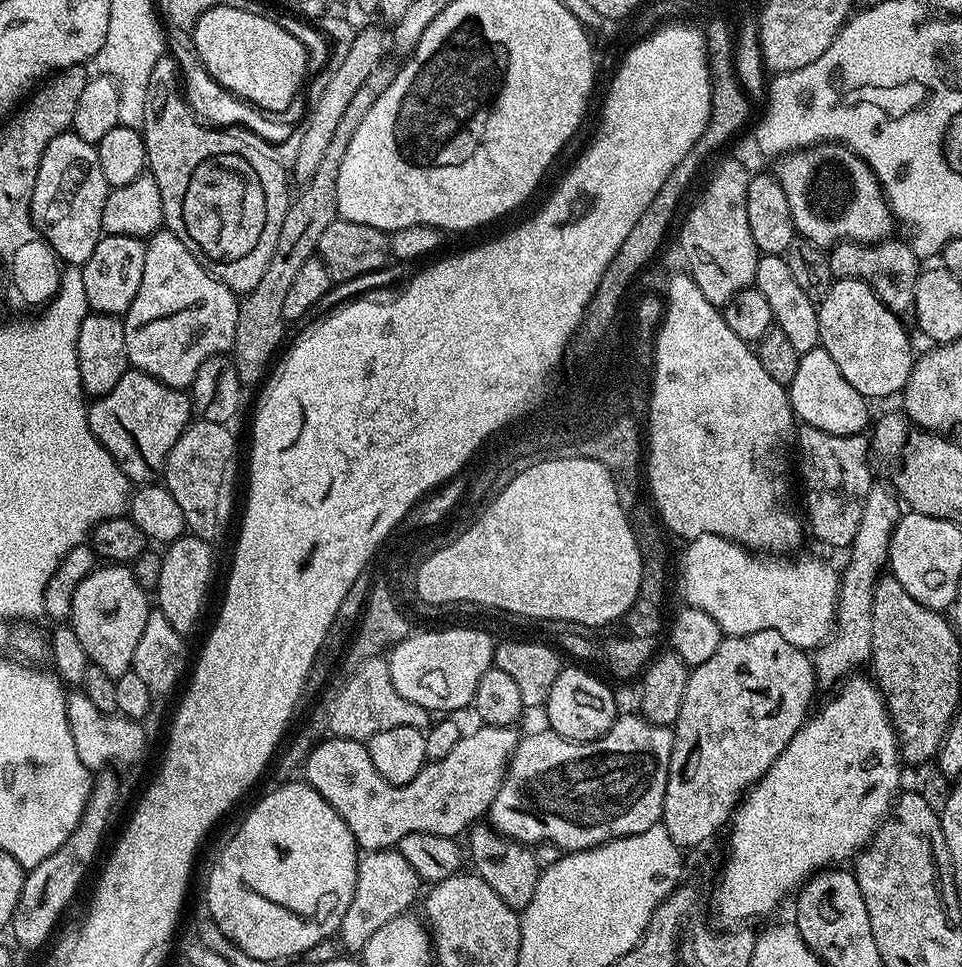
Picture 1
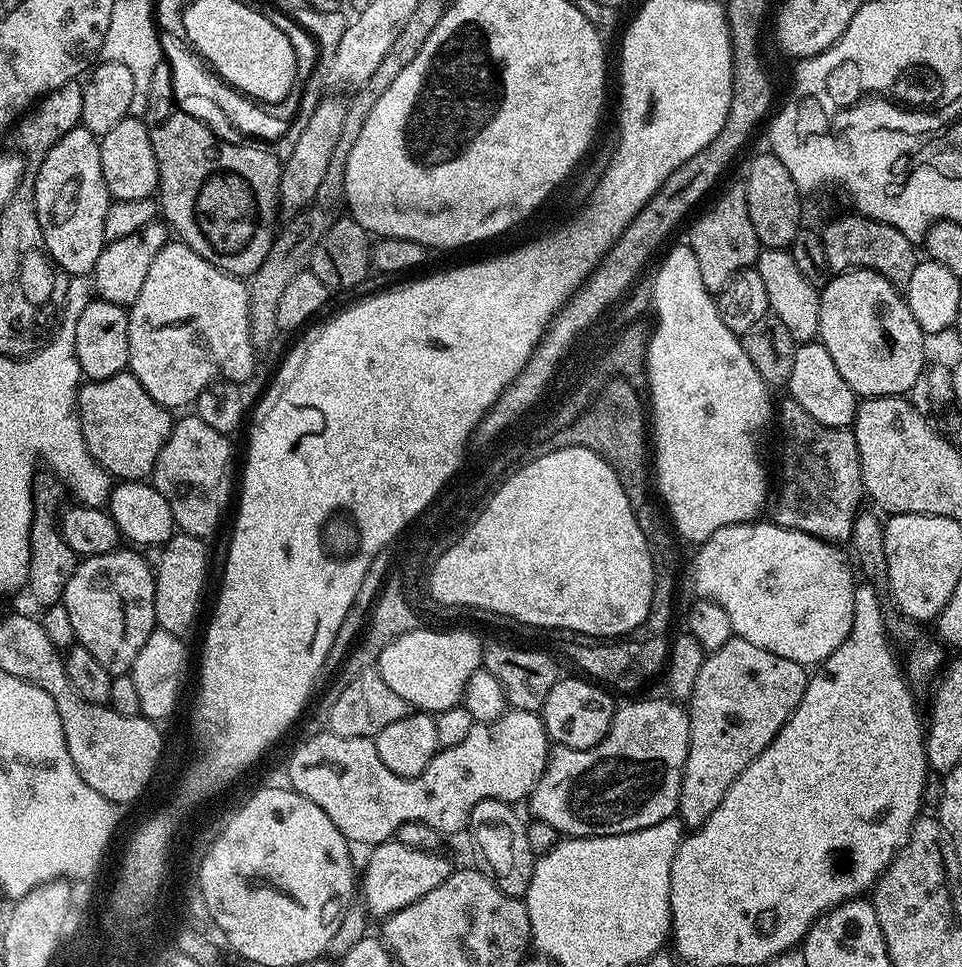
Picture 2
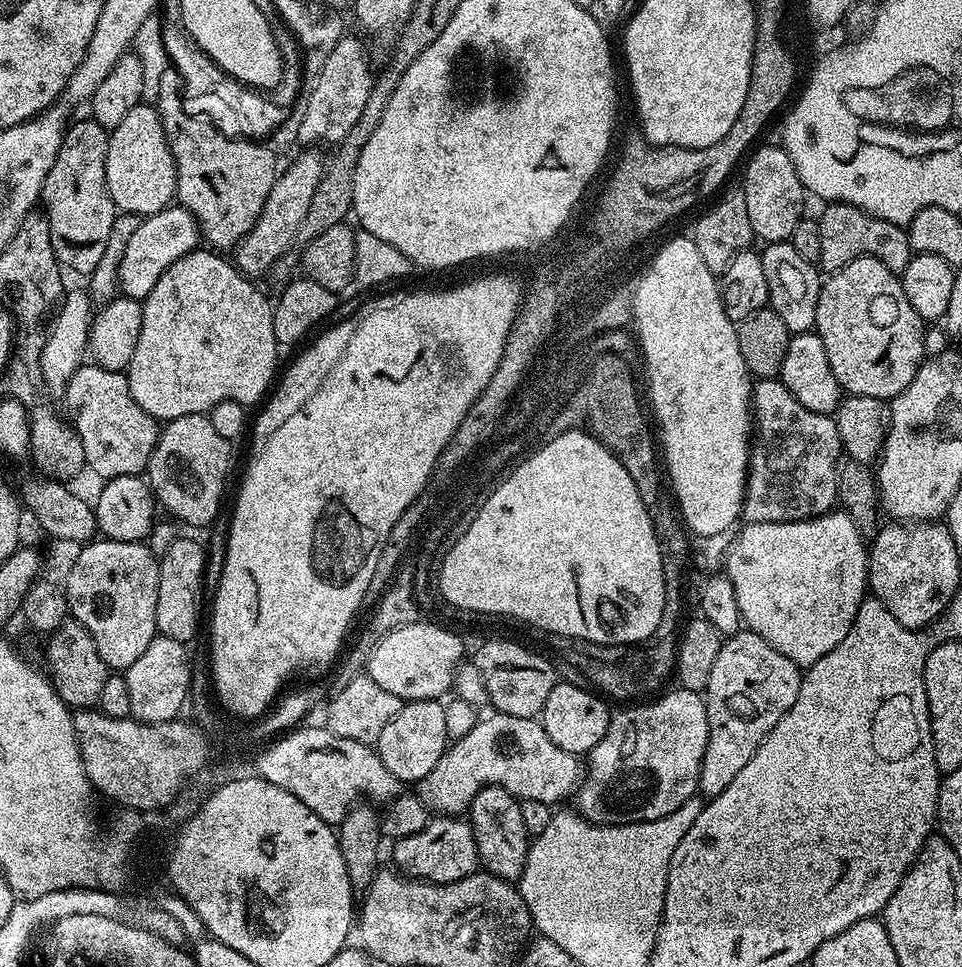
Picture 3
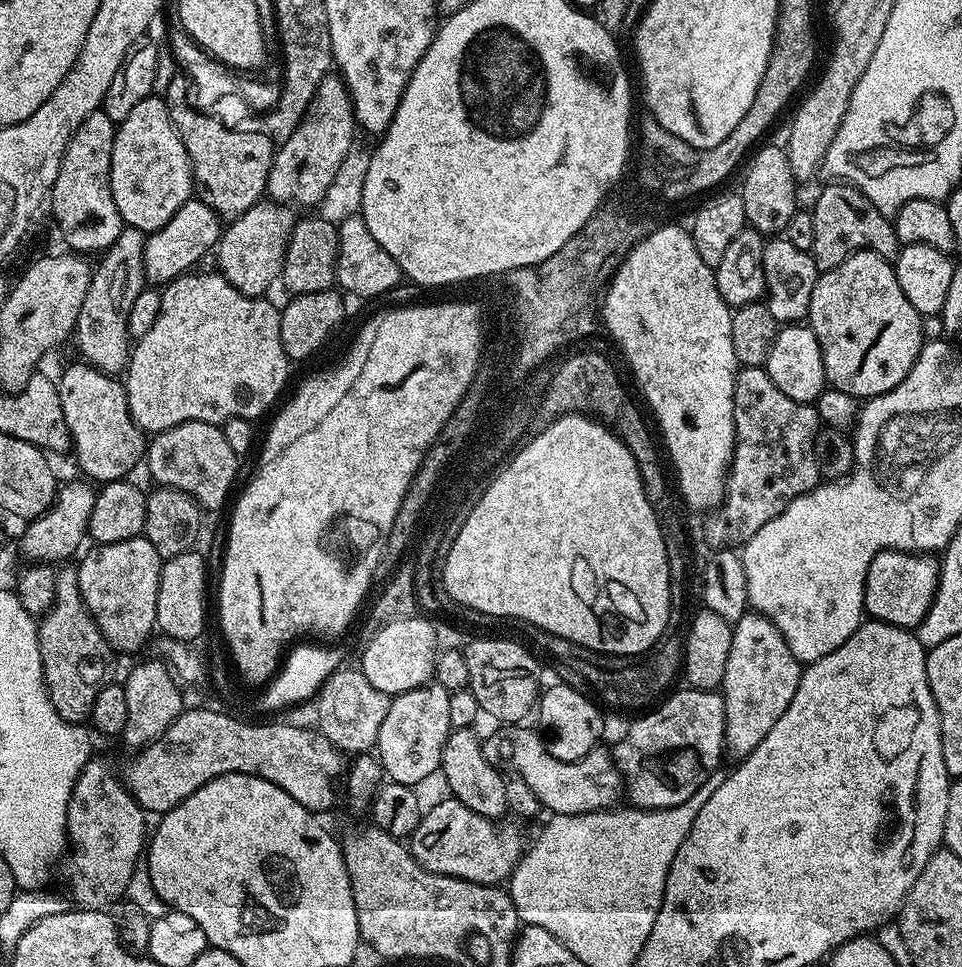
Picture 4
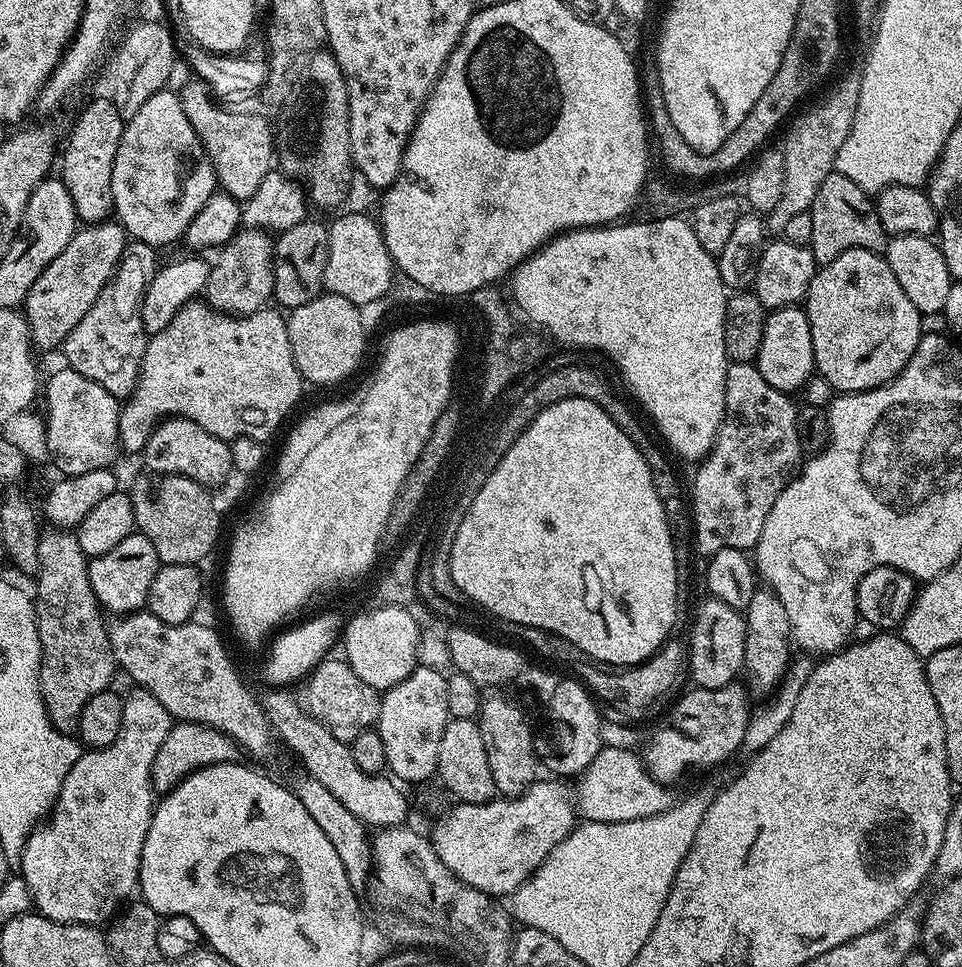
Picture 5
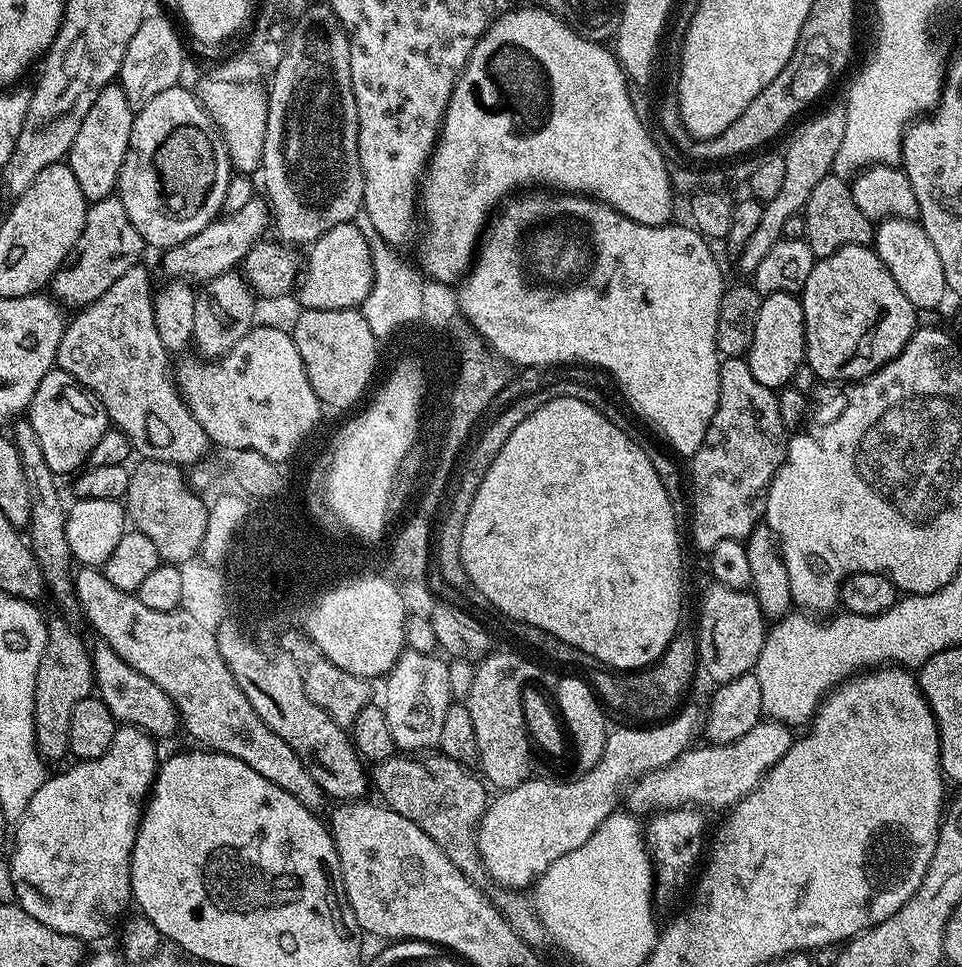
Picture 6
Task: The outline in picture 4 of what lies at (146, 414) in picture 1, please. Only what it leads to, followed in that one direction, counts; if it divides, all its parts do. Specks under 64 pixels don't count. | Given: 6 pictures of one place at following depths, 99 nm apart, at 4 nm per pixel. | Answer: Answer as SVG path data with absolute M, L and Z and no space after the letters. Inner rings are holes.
M77 362L58 376L62 414L76 452L76 464L89 481L122 480L146 456L146 436L134 422L128 405L128 391L115 375L100 372L90 364Z

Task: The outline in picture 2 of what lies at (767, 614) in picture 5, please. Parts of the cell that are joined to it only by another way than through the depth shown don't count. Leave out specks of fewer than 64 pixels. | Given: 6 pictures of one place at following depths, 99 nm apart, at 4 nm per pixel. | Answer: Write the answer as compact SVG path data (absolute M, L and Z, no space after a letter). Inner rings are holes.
M739 638L730 639L716 652L709 652L705 655L702 670L698 670L698 682L694 682L694 690L686 704L689 716L689 753L686 754L685 768L682 774L678 809L678 819L685 829L695 830L702 827L708 815L718 806L718 802L722 802L722 798L726 798L726 790L730 790L730 786L739 778L742 770L746 770L746 766L750 766L750 762L754 762L754 758L758 758L758 754L762 754L762 750L766 750L766 746L770 746L770 742L778 734L778 730L782 730L782 726L790 718L790 714L794 714L798 702L802 702L802 694L808 685L808 678L809 673L806 671L805 665L790 662L790 658L782 658L770 650L762 650L762 646L754 646L754 642L746 642Z

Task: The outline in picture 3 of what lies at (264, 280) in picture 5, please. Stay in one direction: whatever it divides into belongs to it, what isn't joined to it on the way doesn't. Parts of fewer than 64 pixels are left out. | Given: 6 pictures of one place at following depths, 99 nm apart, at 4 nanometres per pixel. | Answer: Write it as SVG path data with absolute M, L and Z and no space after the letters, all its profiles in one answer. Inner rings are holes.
M316 150L300 151L291 157L293 160L289 162L288 169L285 172L283 169L277 175L274 186L270 186L270 194L266 194L266 202L262 206L262 214L258 222L240 239L234 249L236 267L249 278L257 278L256 276L262 275L263 272L270 271L275 266L276 259L292 243L297 243L306 212L310 208L314 194L318 191L318 184L322 182L326 165L325 157L320 157L316 153L319 151Z

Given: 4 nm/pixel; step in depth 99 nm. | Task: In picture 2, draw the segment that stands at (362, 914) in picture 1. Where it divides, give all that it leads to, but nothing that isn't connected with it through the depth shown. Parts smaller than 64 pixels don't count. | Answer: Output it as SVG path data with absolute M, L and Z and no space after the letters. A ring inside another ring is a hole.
M395 838L375 845L368 856L368 865L364 868L364 897L362 903L369 917L387 918L396 911L410 906L416 900L429 894L430 890L441 886L454 871L446 857L439 851L423 852L414 850Z

